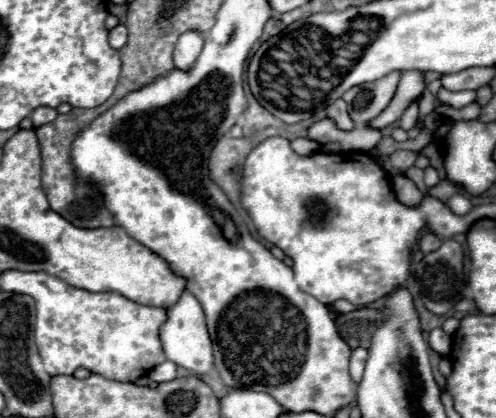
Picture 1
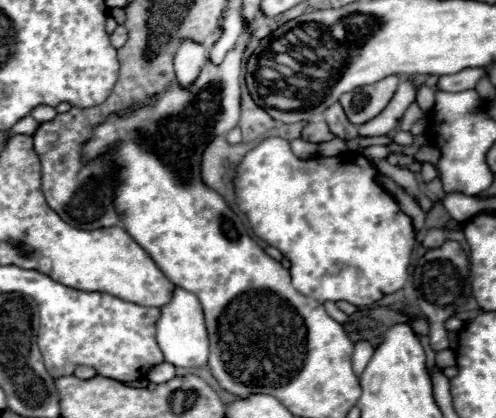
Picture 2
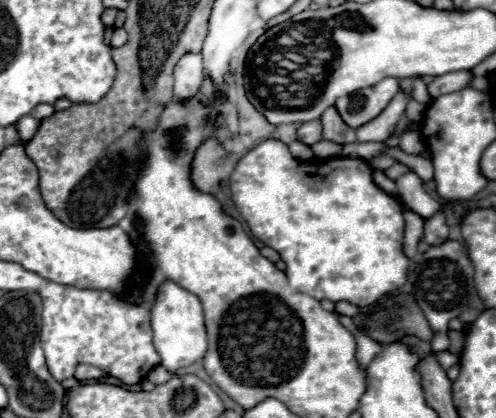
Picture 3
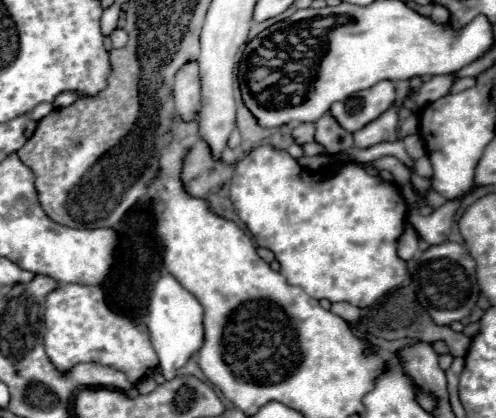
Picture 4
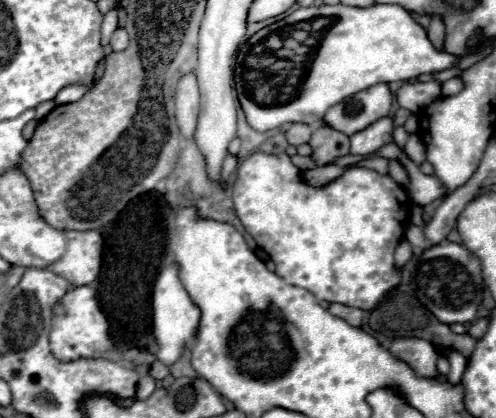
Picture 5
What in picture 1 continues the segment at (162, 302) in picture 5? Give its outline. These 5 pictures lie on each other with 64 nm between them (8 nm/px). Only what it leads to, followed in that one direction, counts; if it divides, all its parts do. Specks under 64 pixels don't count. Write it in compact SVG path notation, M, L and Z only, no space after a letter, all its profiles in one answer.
M184 292L176 306L168 310L168 320L160 328L160 340L164 344L164 354L176 366L192 370L194 374L210 374L214 372L214 356L212 356L212 340L208 336L204 310L200 302L190 294Z

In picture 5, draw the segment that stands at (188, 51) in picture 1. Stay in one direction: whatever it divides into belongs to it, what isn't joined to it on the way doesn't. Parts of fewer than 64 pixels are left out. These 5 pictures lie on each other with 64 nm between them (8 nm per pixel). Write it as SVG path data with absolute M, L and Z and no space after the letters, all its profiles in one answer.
M194 72L180 76L174 98L176 98L176 120L180 126L180 132L186 138L192 138L196 130L196 118L198 118L198 106L200 106L200 94L198 94Z

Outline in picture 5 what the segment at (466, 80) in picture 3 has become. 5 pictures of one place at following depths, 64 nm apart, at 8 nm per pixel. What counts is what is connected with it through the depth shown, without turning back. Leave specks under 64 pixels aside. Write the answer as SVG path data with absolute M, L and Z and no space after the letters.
M438 80L430 82L418 82L418 84L406 84L398 90L396 98L398 104L412 114L420 114L428 104L438 100L442 94L442 84Z

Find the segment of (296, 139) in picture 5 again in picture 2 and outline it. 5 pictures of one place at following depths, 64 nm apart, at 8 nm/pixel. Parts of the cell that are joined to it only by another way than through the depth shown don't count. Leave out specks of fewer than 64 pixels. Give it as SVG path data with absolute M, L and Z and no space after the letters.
M310 122L304 130L302 130L302 138L308 140L308 142L326 142L326 140L332 140L332 132L328 132L328 124L326 122Z

